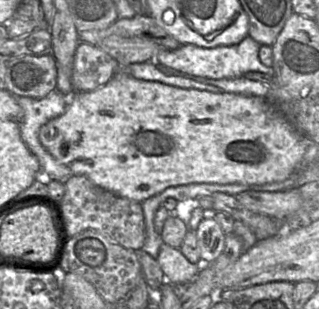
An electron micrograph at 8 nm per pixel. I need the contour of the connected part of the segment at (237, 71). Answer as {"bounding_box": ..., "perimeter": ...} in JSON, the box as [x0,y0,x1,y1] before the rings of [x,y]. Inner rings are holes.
{"bounding_box":[157,36,274,79],"perimeter":[[[249,36],[245,37],[240,43],[231,46],[205,48],[193,44],[183,44],[175,50],[162,49],[157,54],[157,60],[160,66],[181,72],[186,76],[230,79],[243,77],[248,72],[260,72],[274,76],[274,68],[265,66],[259,59],[260,46],[258,42]]]}

